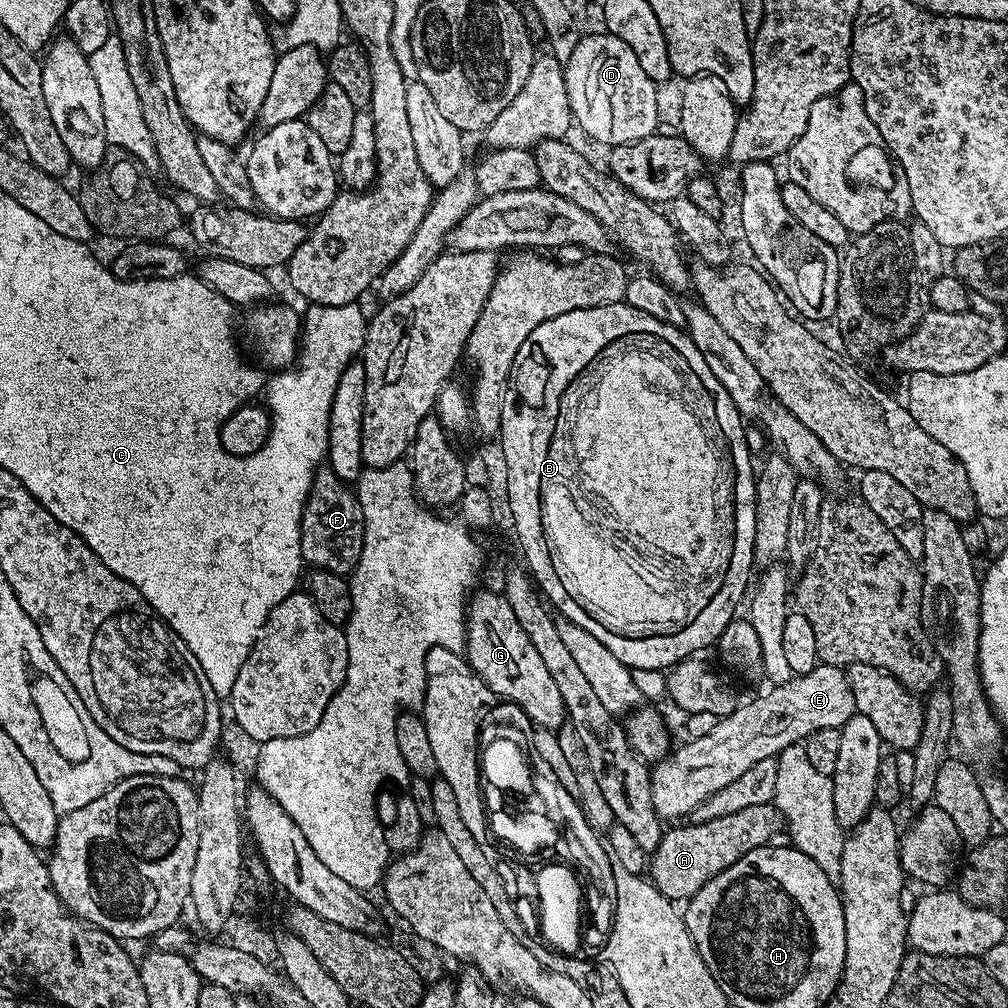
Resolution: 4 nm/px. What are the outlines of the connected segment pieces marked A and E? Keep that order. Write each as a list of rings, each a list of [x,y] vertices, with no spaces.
[[[775,803],[746,806],[746,810],[734,810],[734,814],[726,814],[701,824],[684,823],[665,831],[647,861],[646,872],[652,884],[667,900],[673,902],[691,900],[698,890],[702,890],[702,886],[706,886],[706,882],[722,874],[722,870],[734,866],[734,862],[750,854],[750,850],[768,846],[774,834],[785,827],[784,818]]]
[[[819,663],[814,670],[810,670],[810,674],[793,676],[786,683],[777,684],[769,689],[765,696],[756,696],[749,704],[741,703],[729,716],[719,717],[710,734],[689,739],[677,752],[675,749],[651,769],[654,810],[660,815],[661,821],[676,822],[687,817],[698,805],[706,802],[706,798],[718,794],[722,786],[730,786],[734,778],[739,778],[744,771],[750,770],[754,762],[779,757],[789,746],[800,744],[818,730],[841,729],[851,716],[857,715],[854,694],[845,669],[834,664]]]

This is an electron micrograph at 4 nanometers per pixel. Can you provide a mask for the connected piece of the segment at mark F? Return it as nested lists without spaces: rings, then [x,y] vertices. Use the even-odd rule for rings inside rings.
[[[324,466],[312,477],[300,523],[300,553],[304,564],[347,577],[360,560],[364,545],[364,515],[355,491]]]

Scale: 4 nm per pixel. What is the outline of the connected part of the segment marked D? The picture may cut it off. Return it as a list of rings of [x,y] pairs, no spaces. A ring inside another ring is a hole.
[[[604,30],[599,31],[593,36],[581,35],[578,46],[574,46],[570,58],[562,64],[572,119],[577,129],[581,128],[590,139],[597,140],[600,144],[615,146],[638,142],[657,131],[656,123],[660,120],[660,100],[656,97],[658,85],[646,78],[646,70],[642,70],[634,50],[630,50],[630,46],[622,42],[622,38]]]

